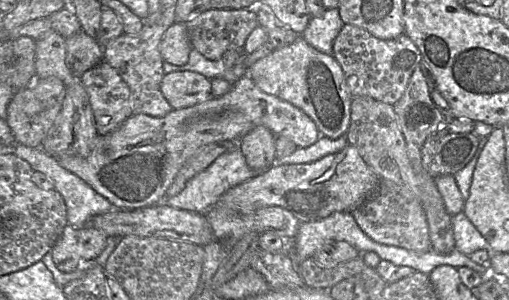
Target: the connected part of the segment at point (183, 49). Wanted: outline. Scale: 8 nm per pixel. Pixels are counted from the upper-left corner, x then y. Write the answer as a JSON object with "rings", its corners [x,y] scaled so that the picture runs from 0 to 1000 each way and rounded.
{"rings":[[[342,73],[324,103],[312,163],[320,203],[340,217],[363,217],[377,163],[363,77]]]}

